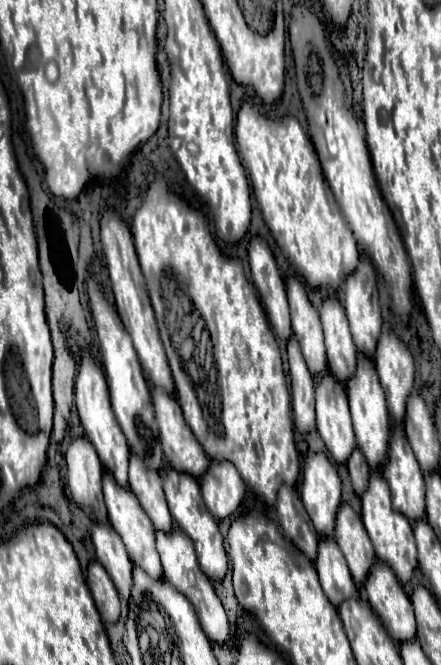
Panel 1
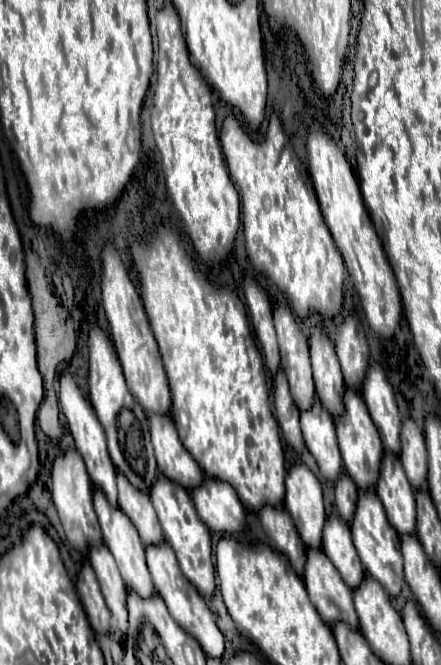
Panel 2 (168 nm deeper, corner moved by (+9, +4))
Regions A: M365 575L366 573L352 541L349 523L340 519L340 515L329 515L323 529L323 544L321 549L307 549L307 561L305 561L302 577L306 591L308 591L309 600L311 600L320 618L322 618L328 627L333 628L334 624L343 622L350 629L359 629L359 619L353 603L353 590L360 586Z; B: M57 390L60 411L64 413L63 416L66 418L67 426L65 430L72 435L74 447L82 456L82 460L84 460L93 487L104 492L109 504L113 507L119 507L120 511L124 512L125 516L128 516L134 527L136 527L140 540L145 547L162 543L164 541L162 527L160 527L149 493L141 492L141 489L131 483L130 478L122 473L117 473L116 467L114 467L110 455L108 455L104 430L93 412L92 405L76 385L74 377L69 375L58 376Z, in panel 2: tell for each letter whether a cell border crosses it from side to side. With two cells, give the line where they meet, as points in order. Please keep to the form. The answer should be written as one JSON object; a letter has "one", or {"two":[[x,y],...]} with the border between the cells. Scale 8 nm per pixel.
{"A":{"two":[[321,548],[341,579],[352,590]]},"B":{"two":[[117,473],[116,497],[119,506]]}}

